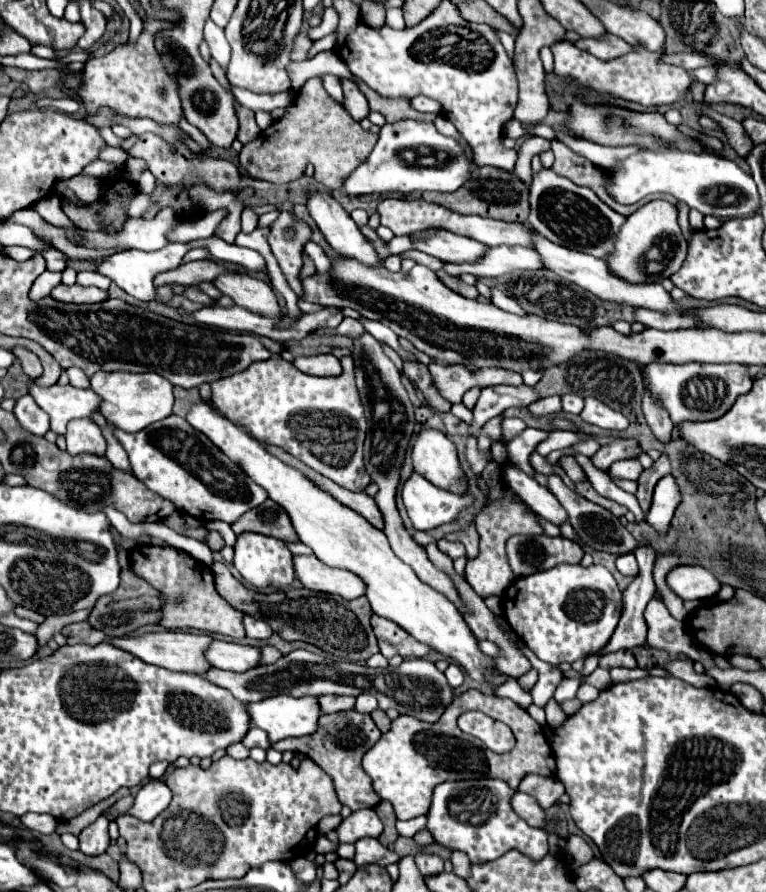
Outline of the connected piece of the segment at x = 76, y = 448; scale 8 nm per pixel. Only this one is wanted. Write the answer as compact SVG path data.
M90 418L72 420L68 424L66 442L68 442L68 452L70 454L104 456L104 452L106 452L106 440L104 440L100 428Z

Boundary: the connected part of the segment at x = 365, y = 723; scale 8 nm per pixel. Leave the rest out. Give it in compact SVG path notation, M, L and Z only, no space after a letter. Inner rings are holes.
M356 710L348 712L336 712L336 714L324 714L318 722L318 730L312 736L302 738L286 738L276 742L272 748L280 752L300 752L308 756L312 762L316 762L334 782L336 796L342 806L348 806L352 812L362 808L374 808L380 804L380 796L374 792L374 804L372 804L372 780L366 776L362 768L362 756L380 740L382 732L376 728L374 720L368 714L360 714Z

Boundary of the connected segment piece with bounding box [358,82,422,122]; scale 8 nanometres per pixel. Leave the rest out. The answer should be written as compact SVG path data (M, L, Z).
M358 82L361 92L364 92L371 111L382 112L386 116L386 122L398 122L398 120L408 120L408 118L416 118L420 120L422 112L414 110L410 106L408 98L384 98L378 92L374 92L372 88L368 88L364 82Z

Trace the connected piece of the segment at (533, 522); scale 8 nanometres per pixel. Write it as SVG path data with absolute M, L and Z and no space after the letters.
M508 484L504 486L504 498L490 500L490 506L476 516L476 528L480 530L480 554L466 564L466 580L474 588L480 598L500 596L512 584L514 576L510 574L510 566L506 554L506 542L514 534L544 534L534 512L512 492Z

